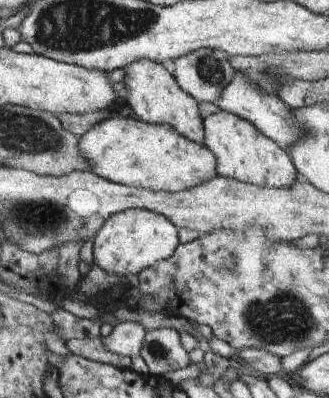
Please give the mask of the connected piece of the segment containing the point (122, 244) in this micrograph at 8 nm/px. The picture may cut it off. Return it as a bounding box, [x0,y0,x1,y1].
[94,208,181,274]

